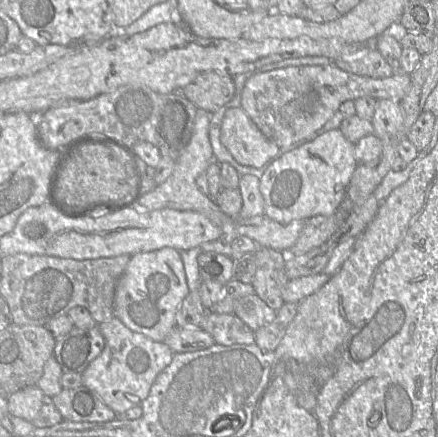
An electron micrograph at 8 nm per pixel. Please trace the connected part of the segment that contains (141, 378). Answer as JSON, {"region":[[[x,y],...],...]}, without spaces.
{"region":[[[115,316],[109,321],[97,324],[97,327],[104,337],[105,346],[101,354],[91,361],[81,374],[82,386],[94,392],[116,414],[123,413],[140,405],[147,398],[157,375],[171,363],[175,353],[165,343],[130,330]]]}

